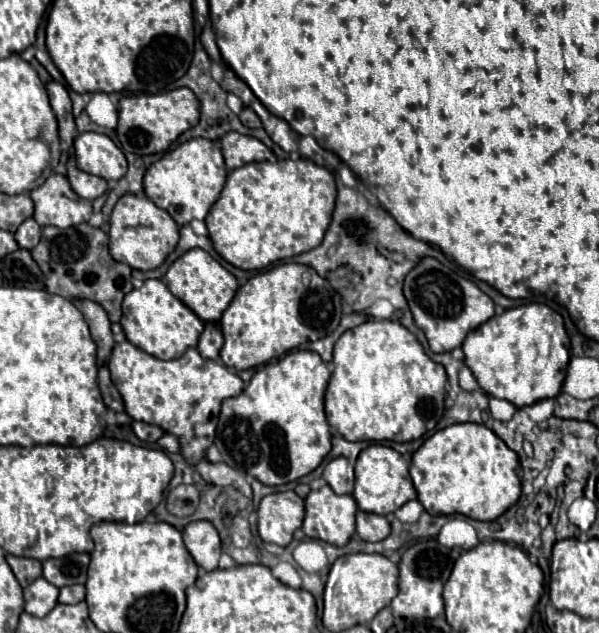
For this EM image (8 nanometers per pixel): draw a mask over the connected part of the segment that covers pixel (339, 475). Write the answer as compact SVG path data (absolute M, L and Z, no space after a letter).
M334 458L324 466L324 478L336 494L350 494L352 492L352 476L350 464L346 458Z

